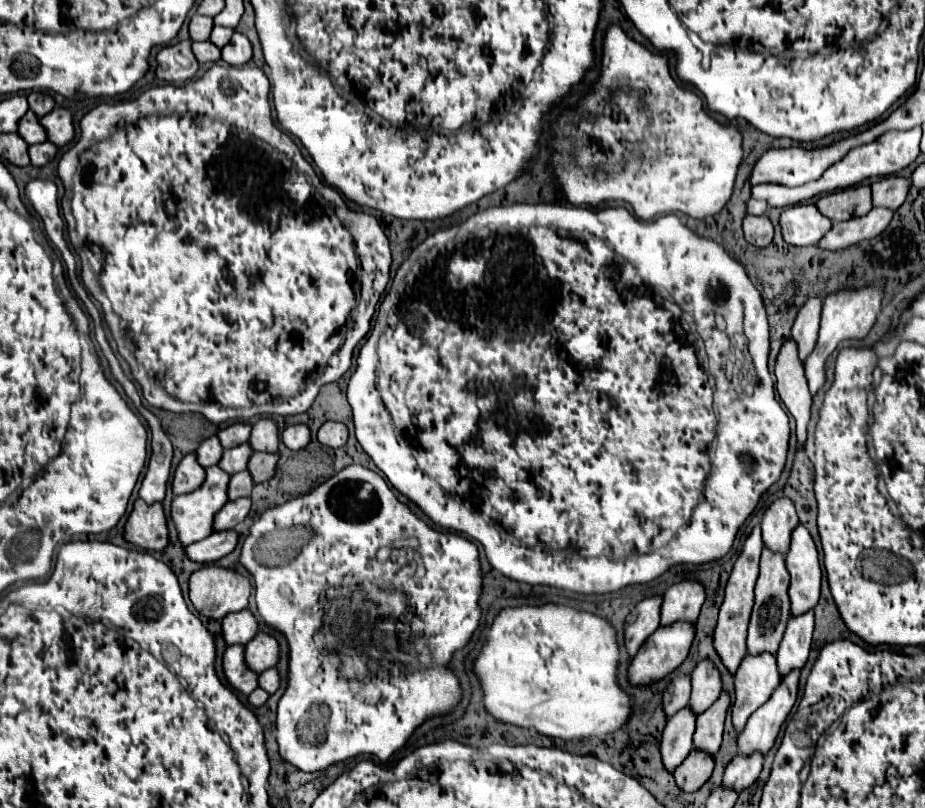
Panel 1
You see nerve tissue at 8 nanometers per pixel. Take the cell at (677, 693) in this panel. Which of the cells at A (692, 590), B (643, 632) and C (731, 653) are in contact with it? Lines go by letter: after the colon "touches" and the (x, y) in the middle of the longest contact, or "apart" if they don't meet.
A: apart
B: apart
C: apart

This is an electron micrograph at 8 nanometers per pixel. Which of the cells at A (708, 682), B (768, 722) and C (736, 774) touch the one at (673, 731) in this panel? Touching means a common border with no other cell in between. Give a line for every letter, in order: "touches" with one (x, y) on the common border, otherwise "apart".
A: touches (692, 710)
B: apart
C: apart

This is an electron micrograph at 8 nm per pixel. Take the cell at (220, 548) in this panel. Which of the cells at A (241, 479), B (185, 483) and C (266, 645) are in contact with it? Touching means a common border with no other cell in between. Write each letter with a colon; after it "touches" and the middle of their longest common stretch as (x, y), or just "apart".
A: apart
B: apart
C: apart

